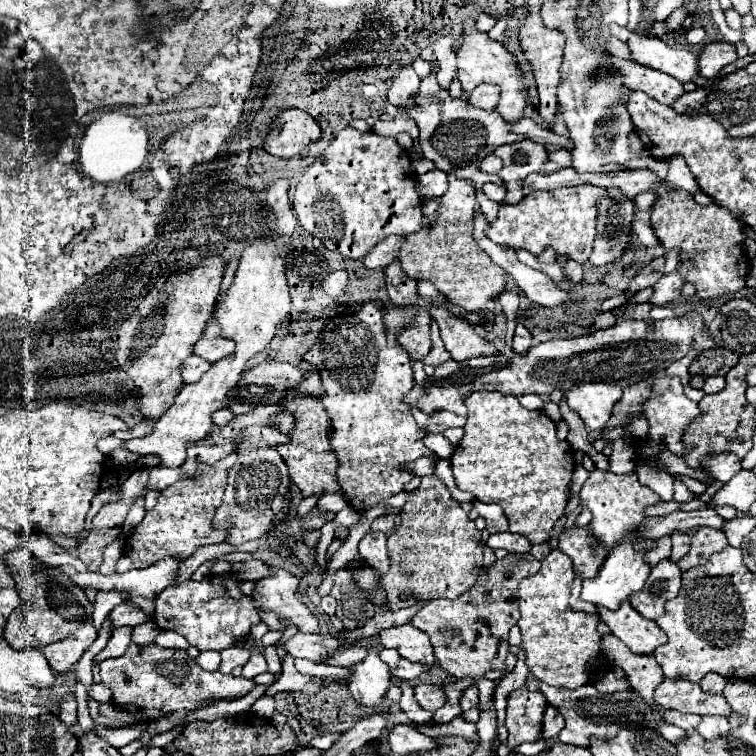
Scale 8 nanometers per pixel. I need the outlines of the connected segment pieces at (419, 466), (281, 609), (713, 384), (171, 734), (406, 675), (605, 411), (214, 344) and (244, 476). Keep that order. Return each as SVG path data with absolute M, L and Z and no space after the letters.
M435 456L435 460L431 458L421 458L421 460L417 460L417 462L413 462L413 464L407 464L405 468L407 470L415 470L415 474L417 476L429 476L429 474L433 474L433 468L435 468L435 462L437 462L439 458Z
M271 568L273 576L259 580L257 588L255 588L255 606L267 610L263 614L263 622L269 626L269 630L285 630L289 624L295 624L299 628L299 632L309 632L309 634L319 634L319 620L317 616L297 598L297 586L299 580L289 574L287 570L281 568Z
M709 376L709 378L705 378L705 384L703 384L703 392L705 394L717 394L723 388L725 388L725 378L723 376Z
M179 724L179 726L175 726L173 730L169 730L169 732L165 732L165 734L159 734L159 736L155 736L155 738L149 742L149 746L167 746L167 744L171 744L175 738L179 738L179 736L181 736L183 728L185 728L185 724Z
M403 660L399 662L399 670L395 670L393 674L397 674L397 678L403 678L403 680L417 680L419 674L423 674L423 666L419 666L419 662L409 662L409 660Z
M589 382L581 388L573 388L567 392L567 404L573 412L581 416L587 428L591 430L601 430L605 428L613 406L621 398L621 388L611 386L611 384L601 384L601 382Z
M205 336L199 338L197 346L193 346L193 354L209 360L209 362L219 362L225 356L231 356L231 352L235 350L235 342L231 342L229 338L215 338L209 340Z
M249 426L243 430L243 442L235 450L239 460L229 470L229 484L225 488L223 504L219 506L213 522L215 526L229 528L227 542L239 546L247 540L255 540L265 536L273 526L277 516L289 506L287 490L291 488L287 466L277 452L277 444L289 442L289 438L281 432L267 430L263 426Z

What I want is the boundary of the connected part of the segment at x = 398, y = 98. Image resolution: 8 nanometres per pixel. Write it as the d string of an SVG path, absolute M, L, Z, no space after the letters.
M405 68L401 70L395 80L393 86L389 88L389 102L395 106L413 106L413 96L419 90L419 76L415 74L413 68Z

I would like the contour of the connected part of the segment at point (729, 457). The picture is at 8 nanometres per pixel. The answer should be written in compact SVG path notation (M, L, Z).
M733 454L707 456L707 458L703 458L701 464L711 472L711 476L715 480L721 480L721 482L729 482L741 470L741 462Z

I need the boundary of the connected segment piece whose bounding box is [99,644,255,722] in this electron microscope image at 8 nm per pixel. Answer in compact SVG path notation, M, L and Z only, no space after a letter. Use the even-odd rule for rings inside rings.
M131 644L123 656L103 660L99 664L99 668L101 668L103 684L113 692L113 702L121 710L129 712L137 722L149 722L157 714L167 714L169 710L171 712L175 712L175 710L193 710L195 706L203 704L205 700L221 700L221 698L231 700L231 698L239 698L239 696L249 694L255 688L253 680L247 680L243 676L235 678L231 674L223 676L221 672L207 672L201 666L197 666L197 662L191 660L185 650L169 650L169 648L161 648L157 644L149 644L149 646L143 646L143 648Z

